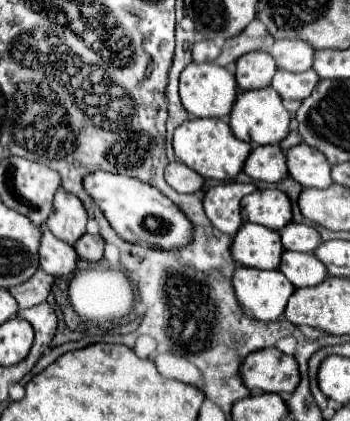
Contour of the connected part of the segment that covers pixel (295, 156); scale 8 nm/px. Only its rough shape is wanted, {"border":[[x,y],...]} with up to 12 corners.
{"border":[[305,143],[289,149],[289,175],[303,187],[333,183],[323,153]]}

